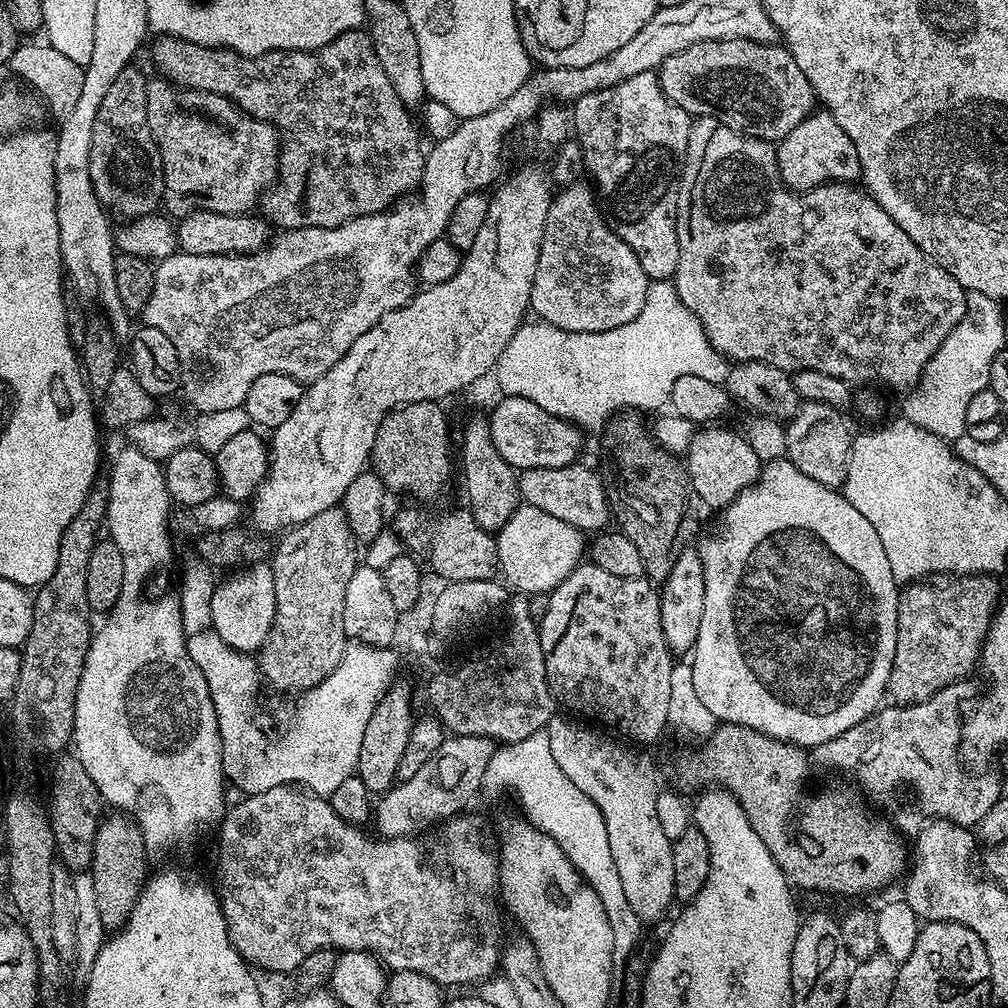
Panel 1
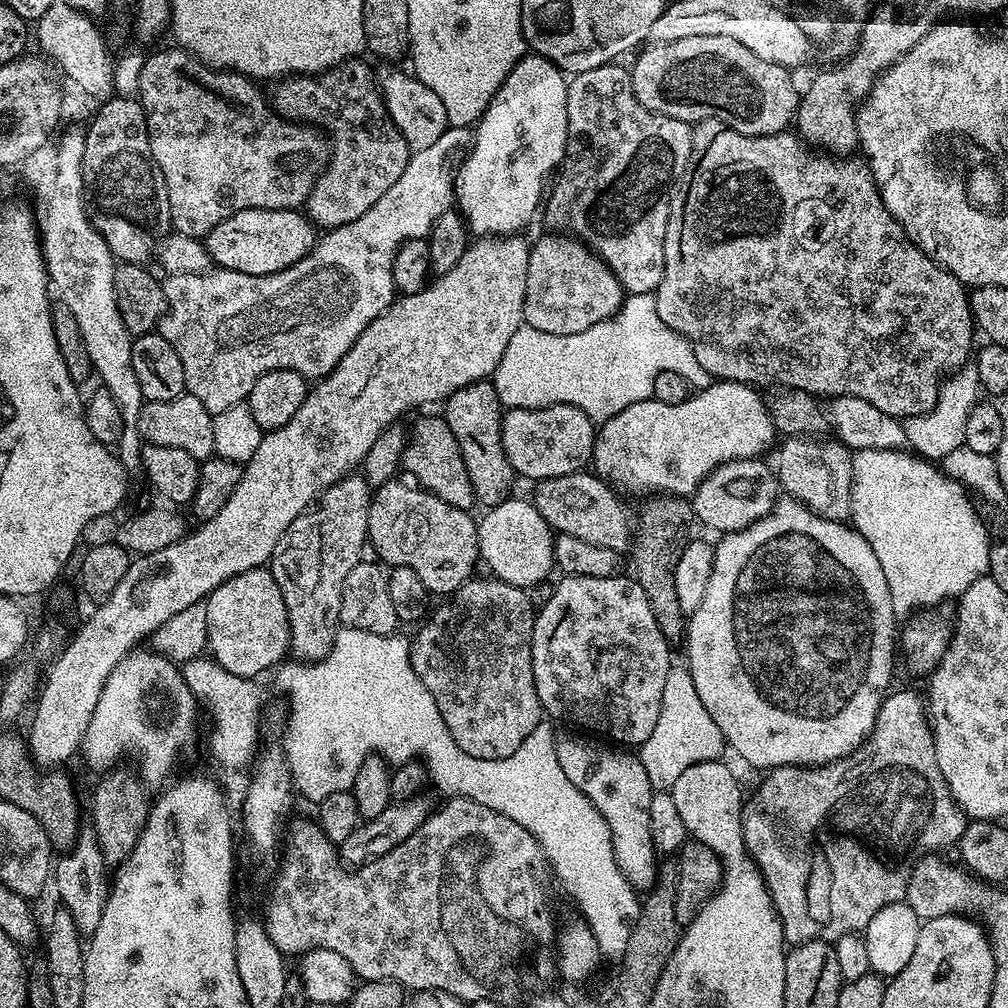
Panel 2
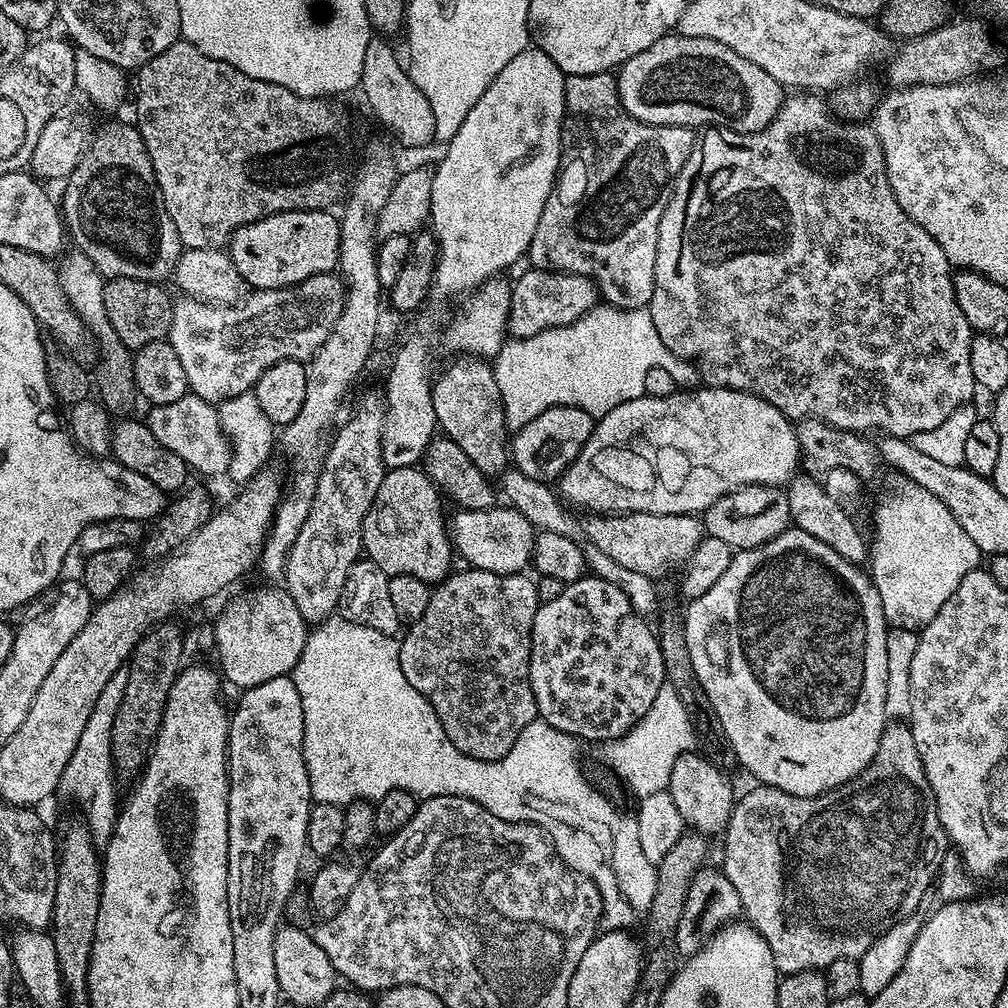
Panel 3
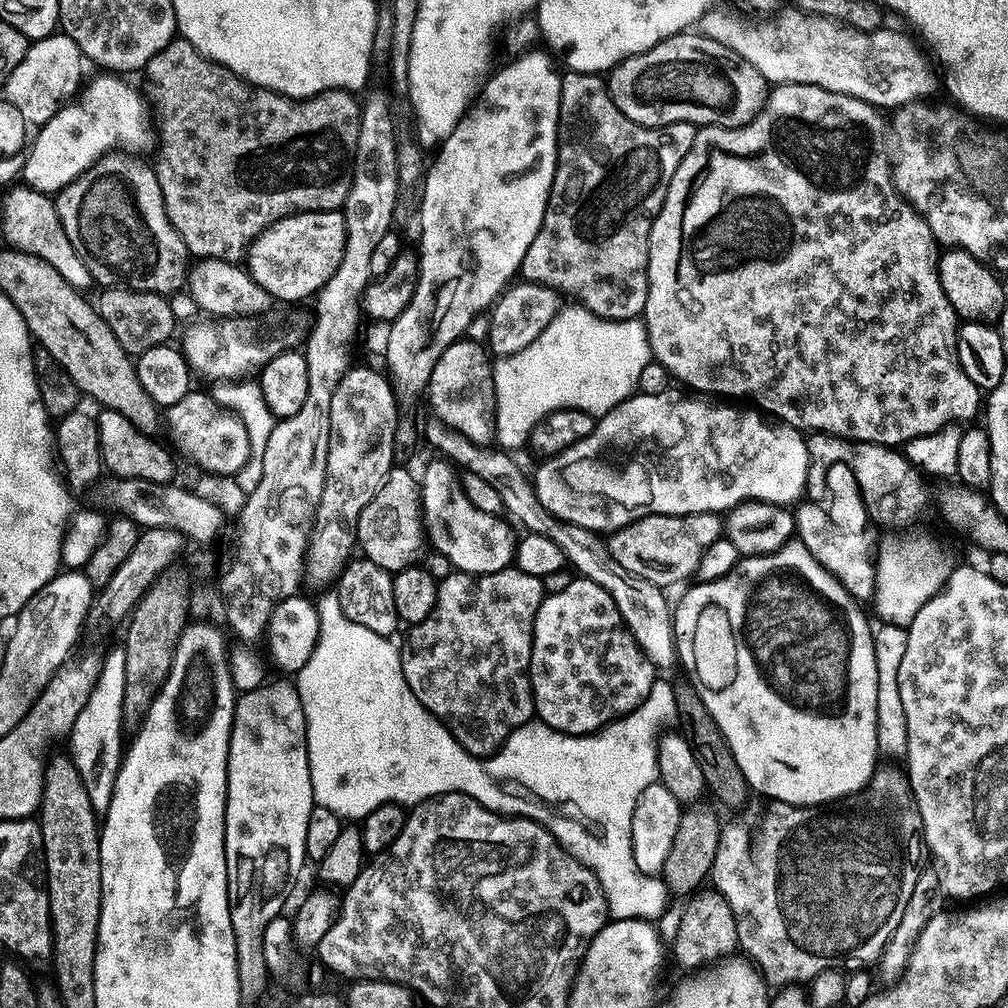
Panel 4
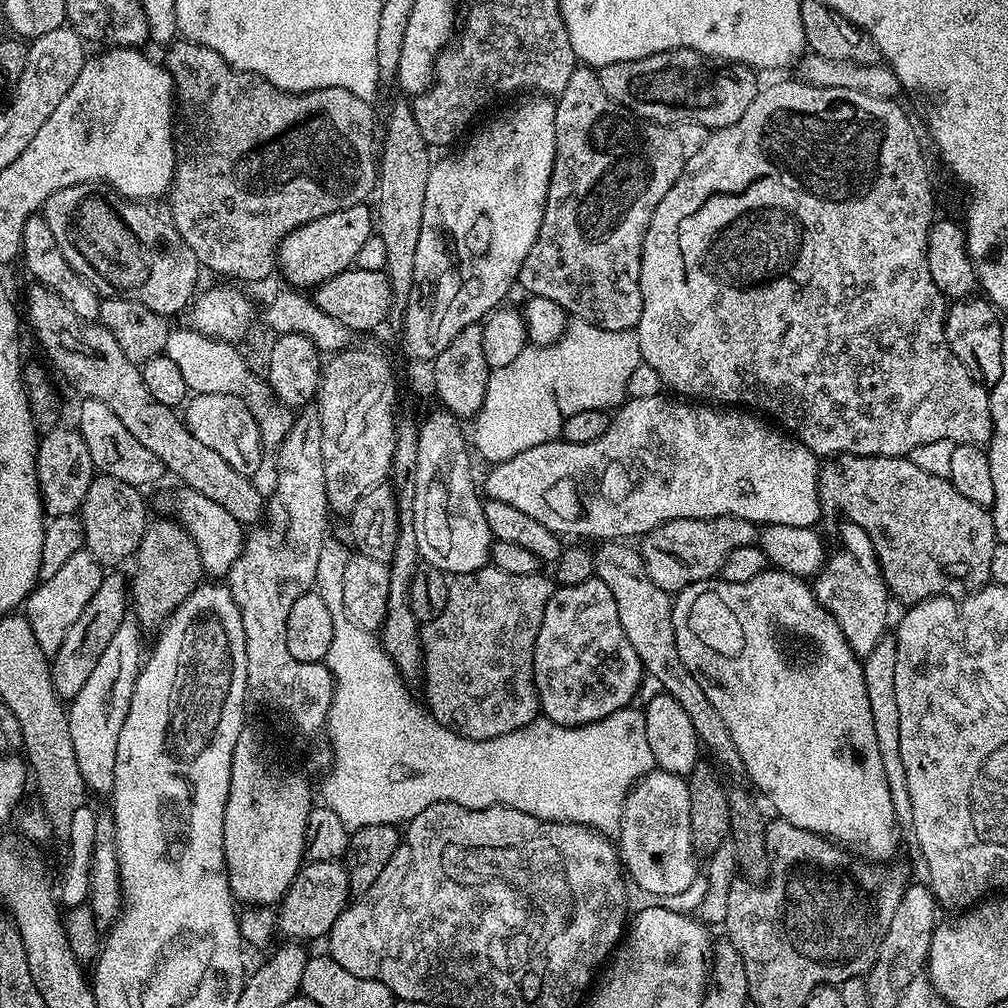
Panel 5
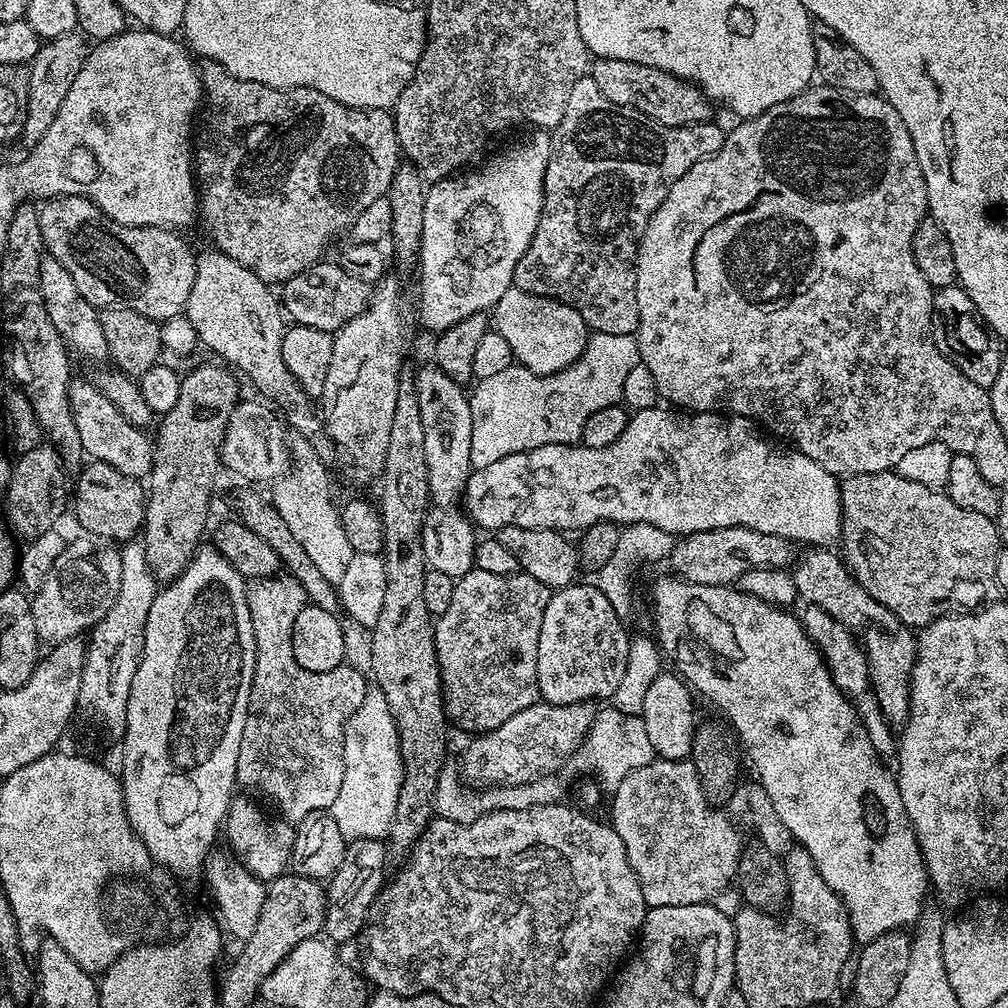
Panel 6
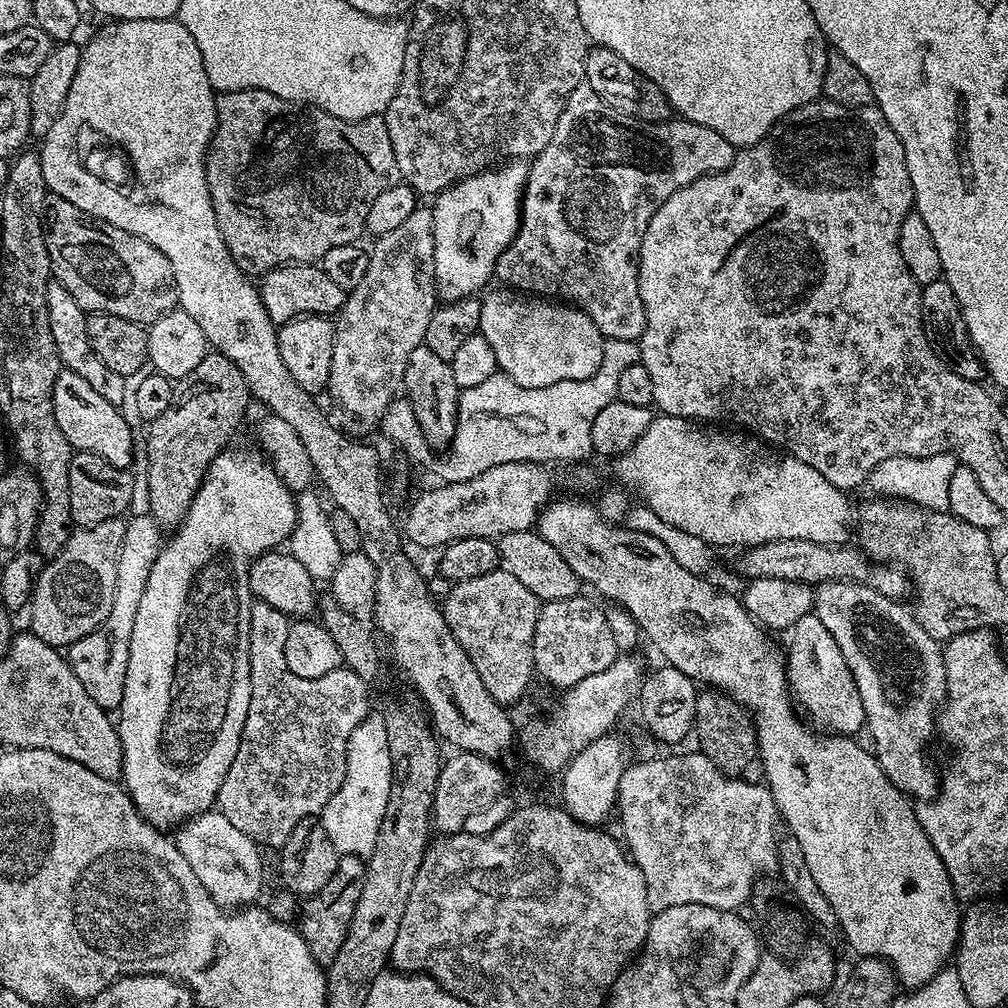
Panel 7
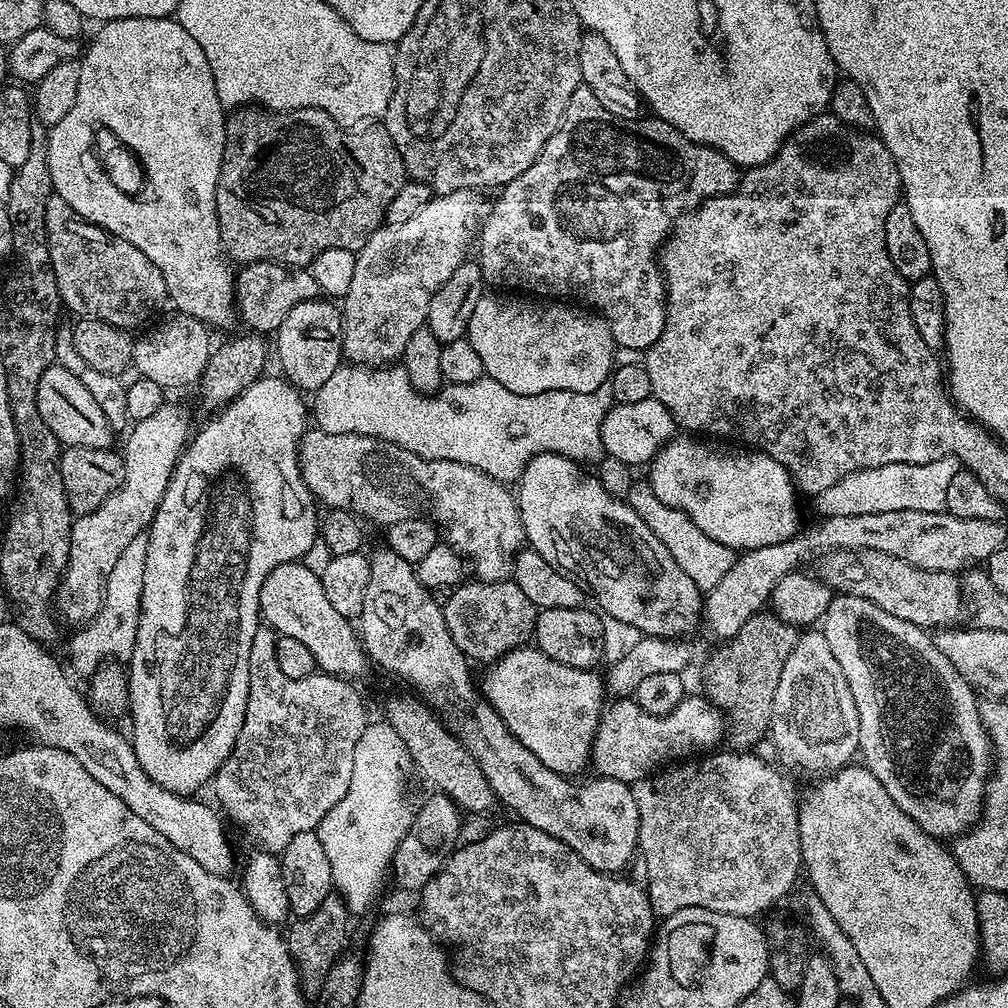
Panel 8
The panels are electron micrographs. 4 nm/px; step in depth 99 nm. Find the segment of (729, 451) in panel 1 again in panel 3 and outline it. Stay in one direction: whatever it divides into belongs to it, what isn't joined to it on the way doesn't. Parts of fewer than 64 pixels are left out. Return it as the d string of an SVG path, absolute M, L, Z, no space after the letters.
M747 484L730 494L720 496L702 514L707 535L722 538L734 550L753 548L778 538L792 524L788 493L783 487L771 484Z

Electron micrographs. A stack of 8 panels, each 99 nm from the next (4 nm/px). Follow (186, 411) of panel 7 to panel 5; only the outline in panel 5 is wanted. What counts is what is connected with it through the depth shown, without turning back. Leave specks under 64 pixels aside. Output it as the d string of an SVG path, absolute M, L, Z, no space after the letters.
M156 518L149 523L148 530L144 533L142 542L136 551L135 564L137 572L133 574L132 580L130 576L130 598L134 603L134 619L144 630L163 628L174 614L174 610L178 610L178 606L182 606L182 602L190 598L190 594L195 588L200 587L206 576L204 563L198 554L198 546L194 538L190 538L187 530L171 518Z

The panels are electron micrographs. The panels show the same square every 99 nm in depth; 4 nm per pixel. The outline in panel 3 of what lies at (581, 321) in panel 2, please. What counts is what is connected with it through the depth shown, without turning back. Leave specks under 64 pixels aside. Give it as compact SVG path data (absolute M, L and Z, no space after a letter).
M527 270L512 284L512 301L508 315L508 336L521 340L542 330L573 324L591 308L597 307L598 289L590 278L569 272Z

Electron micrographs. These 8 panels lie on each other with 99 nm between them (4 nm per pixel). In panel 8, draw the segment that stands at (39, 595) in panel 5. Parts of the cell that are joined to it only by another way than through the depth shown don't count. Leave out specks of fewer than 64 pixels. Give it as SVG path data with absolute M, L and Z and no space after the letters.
M165 402L150 418L131 425L124 444L124 481L122 486L98 510L76 516L72 522L70 558L54 597L54 608L72 626L83 626L98 614L104 601L106 578L122 555L122 550L134 542L151 525L154 514L168 489L168 479L180 460L189 439L188 416L180 404Z

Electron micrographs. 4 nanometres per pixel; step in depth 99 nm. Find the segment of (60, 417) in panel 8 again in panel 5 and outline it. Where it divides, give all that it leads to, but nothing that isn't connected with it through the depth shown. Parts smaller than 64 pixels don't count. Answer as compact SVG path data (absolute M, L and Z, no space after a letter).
M87 398L79 402L78 430L86 442L86 450L90 450L92 466L97 473L113 476L118 478L118 482L126 482L139 489L143 489L144 484L156 484L166 476L163 462L154 454L150 454L150 450L146 450L146 446L142 446L142 442L138 442L138 438L134 438L134 434L130 434L126 426L122 426L122 422L118 422L118 414L114 414L114 410L106 406L106 402Z

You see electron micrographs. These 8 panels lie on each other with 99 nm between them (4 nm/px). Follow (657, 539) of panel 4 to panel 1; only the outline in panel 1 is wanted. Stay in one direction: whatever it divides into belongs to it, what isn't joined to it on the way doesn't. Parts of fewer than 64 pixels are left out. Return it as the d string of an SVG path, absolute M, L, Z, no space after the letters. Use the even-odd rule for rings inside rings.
M583 462L549 468L526 468L519 473L520 499L530 506L538 506L545 514L570 522L570 526L585 534L596 534L610 524L610 496L604 493L600 476ZM609 520L609 524L608 524Z

